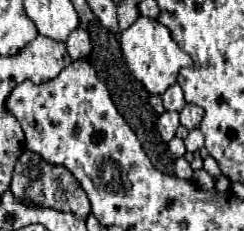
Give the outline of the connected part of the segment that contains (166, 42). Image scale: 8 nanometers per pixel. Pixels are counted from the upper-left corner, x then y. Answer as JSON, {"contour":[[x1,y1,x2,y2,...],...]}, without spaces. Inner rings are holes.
{"contour":[[138,17,134,25,130,25,120,33,120,47,122,47,122,57,132,75,154,95,162,95,170,85,176,83,178,71,182,67,192,65,190,55,178,47,170,31,162,23,148,17]]}

